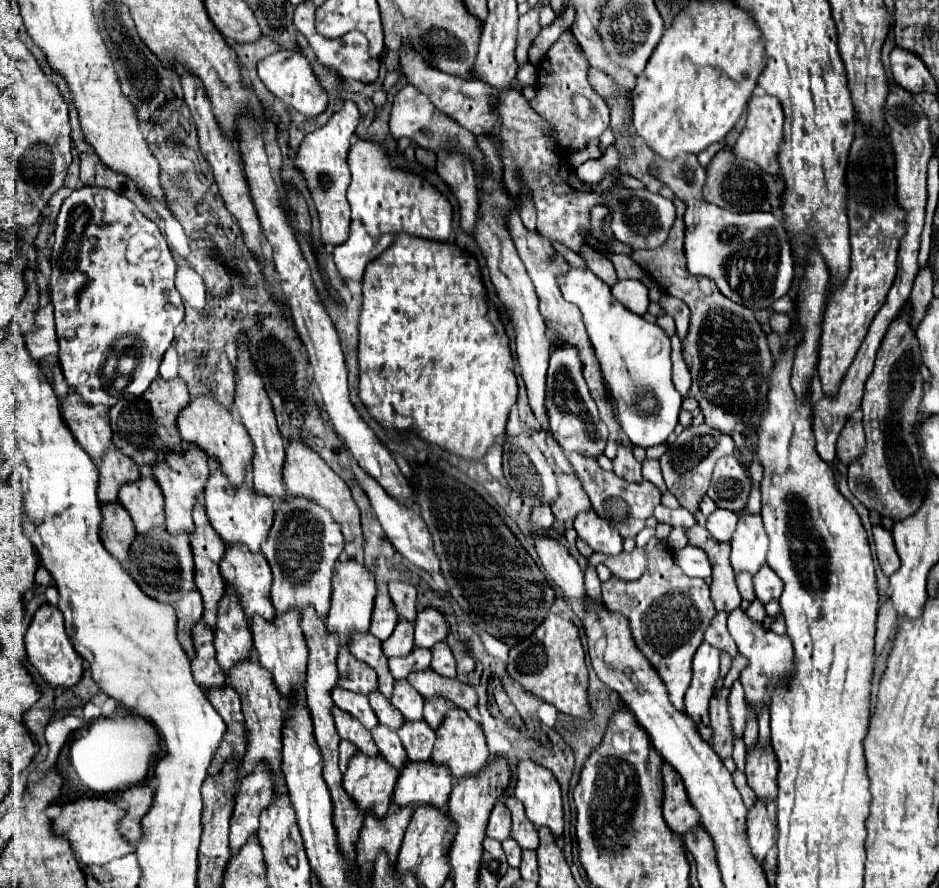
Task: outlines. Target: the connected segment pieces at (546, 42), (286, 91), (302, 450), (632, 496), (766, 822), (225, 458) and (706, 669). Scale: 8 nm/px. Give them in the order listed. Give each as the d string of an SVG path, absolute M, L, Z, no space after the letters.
M569 4L564 16L557 19L550 27L543 29L535 39L533 46L529 49L529 62L533 65L540 63L541 58L546 54L548 49L556 42L558 37L567 29L571 28L574 22L575 9Z
M280 49L280 51L268 55L266 59L262 59L258 63L258 77L262 79L262 83L268 87L268 91L272 95L276 95L280 101L294 107L296 111L300 111L306 117L316 117L326 109L326 103L328 103L326 89L318 83L314 67L306 59L306 55L298 49L296 51Z
M296 439L288 441L286 447L286 459L284 459L284 469L282 469L282 477L284 477L284 485L286 485L286 493L288 495L304 495L306 499L326 507L336 521L340 521L342 525L342 533L346 539L346 555L350 559L358 559L360 557L360 549L364 543L362 537L362 529L360 529L360 509L354 503L348 485L344 483L344 479L340 479L326 463L324 459L320 459L320 455L316 455L316 451L312 451L306 443L300 443Z
M578 453L570 455L570 463L572 463L576 477L580 479L582 487L586 489L586 493L590 497L592 509L602 519L606 519L610 525L614 525L624 539L636 537L644 529L644 523L652 515L654 507L660 503L660 489L646 479L642 483L628 483L626 479L618 477L616 473L604 471L596 459L588 459L588 457L582 457Z
M756 803L748 811L748 843L758 861L762 861L768 849L774 845L774 819L768 803Z
M210 395L194 397L184 411L180 411L178 429L184 439L184 443L194 441L198 447L202 447L208 455L216 455L220 459L224 475L230 479L232 485L240 485L246 477L248 463L252 461L252 441L248 437L248 431L244 431L244 425L234 419L230 409L220 405Z
M702 643L694 655L694 663L692 663L694 675L692 675L692 683L684 697L688 715L698 723L698 731L700 731L702 739L708 743L712 743L708 701L714 693L714 685L720 675L718 665L720 665L720 649L714 649L708 643Z

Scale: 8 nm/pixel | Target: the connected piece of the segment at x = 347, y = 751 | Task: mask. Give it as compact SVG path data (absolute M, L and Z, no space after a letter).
M346 739L340 741L340 771L344 773L348 767L348 759L356 753L356 747L352 747L352 743L348 743Z

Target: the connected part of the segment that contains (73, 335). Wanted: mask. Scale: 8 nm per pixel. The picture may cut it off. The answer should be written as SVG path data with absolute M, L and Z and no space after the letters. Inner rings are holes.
M82 187L72 191L72 195L62 203L54 237L56 241L50 257L50 297L56 317L56 335L60 341L58 359L68 385L90 405L102 403L112 407L126 395L142 395L158 375L162 355L174 341L174 329L184 319L184 303L174 287L176 263L164 235L156 223L146 219L124 195L102 187ZM122 335L142 341L124 351L130 353L134 349L134 355L130 357L138 359L124 359L126 355L116 353L116 341Z

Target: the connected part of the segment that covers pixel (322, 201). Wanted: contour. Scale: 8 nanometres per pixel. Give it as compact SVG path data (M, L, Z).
M346 99L342 107L328 119L328 123L312 133L308 133L298 149L296 167L302 169L308 189L312 193L312 199L316 203L318 215L320 215L320 231L322 231L322 243L338 245L348 239L350 231L350 205L346 201L346 189L350 183L350 171L346 163L346 155L350 149L352 135L356 131L356 125L360 121L360 111L352 99Z

